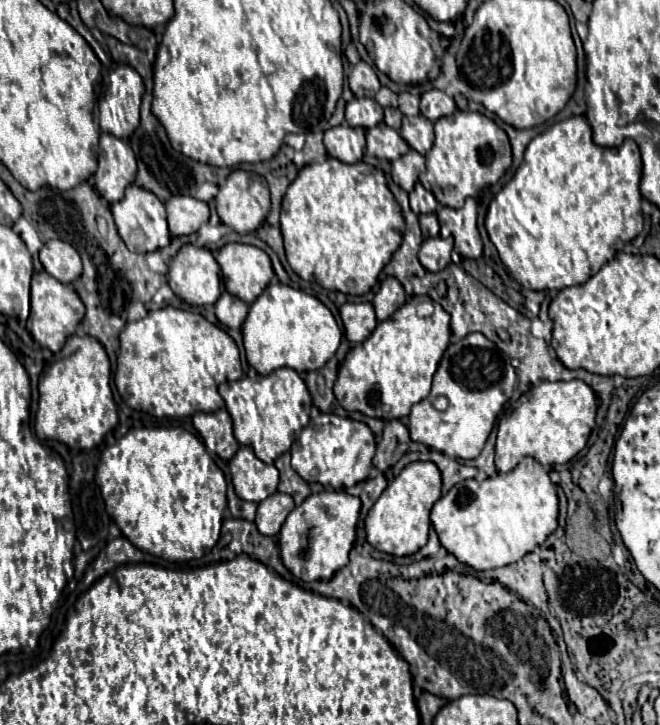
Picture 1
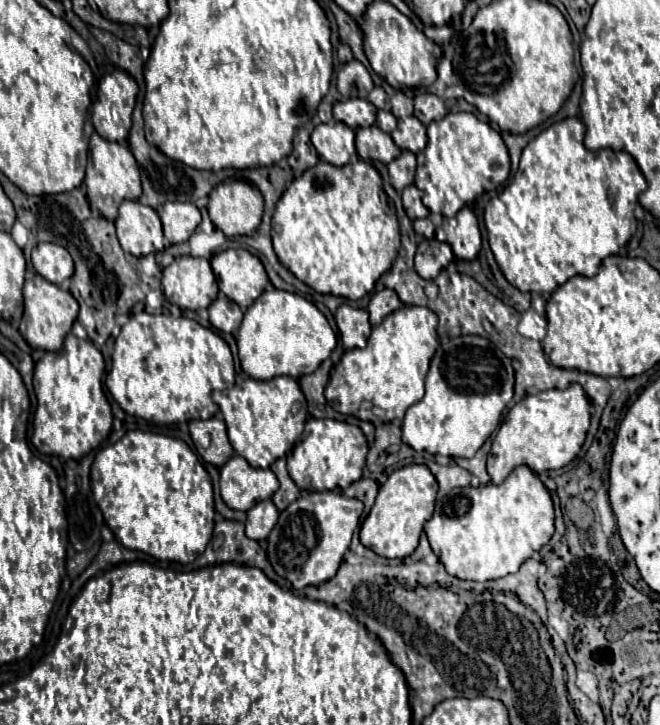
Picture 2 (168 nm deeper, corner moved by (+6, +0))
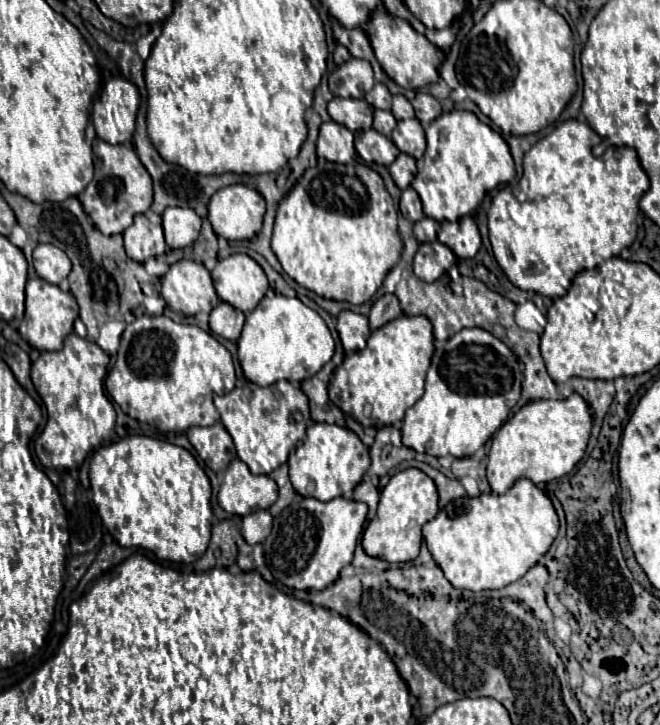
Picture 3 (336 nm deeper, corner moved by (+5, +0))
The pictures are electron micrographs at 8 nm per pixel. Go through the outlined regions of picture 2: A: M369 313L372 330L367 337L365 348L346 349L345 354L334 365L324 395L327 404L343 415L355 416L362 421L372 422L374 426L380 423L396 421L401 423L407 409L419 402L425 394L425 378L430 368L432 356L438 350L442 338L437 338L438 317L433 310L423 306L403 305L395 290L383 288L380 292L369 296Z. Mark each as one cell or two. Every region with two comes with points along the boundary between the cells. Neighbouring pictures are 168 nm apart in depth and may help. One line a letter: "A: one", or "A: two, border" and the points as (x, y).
A: two, border (404, 305), (401, 305), (379, 323), (372, 326)

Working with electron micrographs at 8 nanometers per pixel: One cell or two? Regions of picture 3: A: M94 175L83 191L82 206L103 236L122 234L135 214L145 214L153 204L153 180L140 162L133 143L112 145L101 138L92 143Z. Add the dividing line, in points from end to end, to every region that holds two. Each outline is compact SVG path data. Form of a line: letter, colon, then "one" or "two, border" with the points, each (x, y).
A: one

